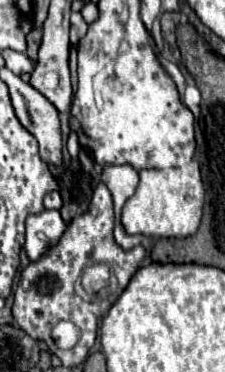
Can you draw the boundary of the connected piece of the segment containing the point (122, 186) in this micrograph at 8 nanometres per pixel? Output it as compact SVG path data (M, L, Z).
M127 164L125 166L115 166L115 168L107 168L107 172L101 172L101 180L109 186L109 190L113 194L114 238L118 244L118 222L121 210L125 202L135 194L135 188L139 184L139 172L135 172L135 168L127 168Z

